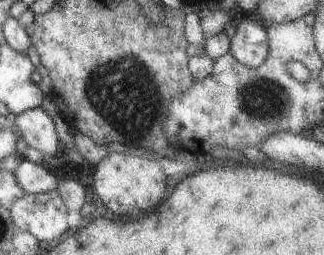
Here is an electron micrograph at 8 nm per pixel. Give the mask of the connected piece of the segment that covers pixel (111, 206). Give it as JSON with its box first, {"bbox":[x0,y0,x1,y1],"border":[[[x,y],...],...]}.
{"bbox":[93,152,167,217],"border":[[[123,152],[107,155],[95,166],[93,191],[99,195],[105,209],[115,217],[129,215],[131,211],[149,211],[155,209],[167,191],[167,176],[163,172],[159,159],[151,156],[134,156]]]}

